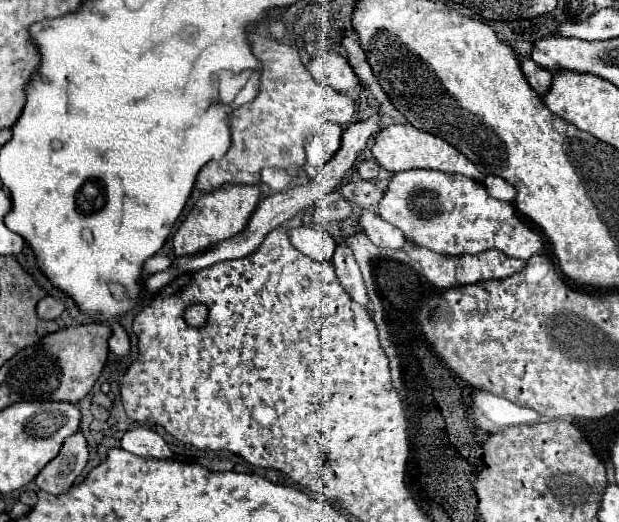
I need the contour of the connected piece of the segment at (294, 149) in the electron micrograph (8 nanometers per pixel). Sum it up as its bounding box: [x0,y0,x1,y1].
[195,33,355,191]

